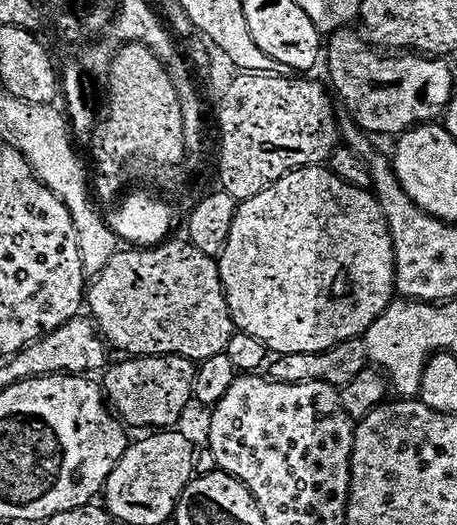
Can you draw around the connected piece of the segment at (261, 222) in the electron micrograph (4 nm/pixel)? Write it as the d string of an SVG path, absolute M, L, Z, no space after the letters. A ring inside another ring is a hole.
M326 166L296 168L281 176L275 184L265 188L260 194L241 201L234 213L228 242L217 256L218 273L222 278L222 288L226 291L226 301L230 306L230 317L237 331L258 338L271 353L323 352L325 348L361 337L365 330L391 303L395 295L394 287L394 247L390 241L390 227L378 205L373 191L357 188L335 176Z

